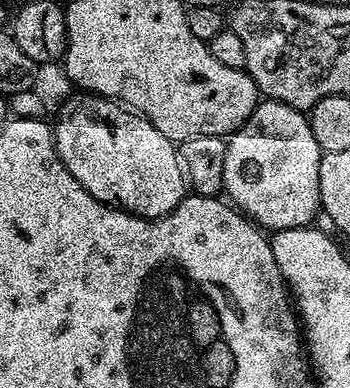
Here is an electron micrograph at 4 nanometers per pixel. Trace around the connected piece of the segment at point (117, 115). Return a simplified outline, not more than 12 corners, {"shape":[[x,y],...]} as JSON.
{"shape":[[79,92],[59,159],[98,202],[163,218],[189,193],[176,143]]}

